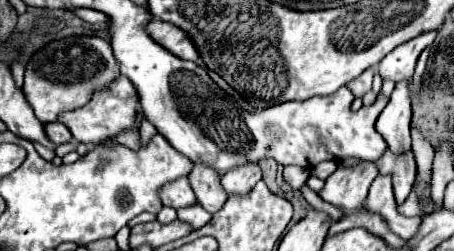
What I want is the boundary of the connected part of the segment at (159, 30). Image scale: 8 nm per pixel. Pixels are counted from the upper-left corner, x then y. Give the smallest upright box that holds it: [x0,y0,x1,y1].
[145,18,199,60]

